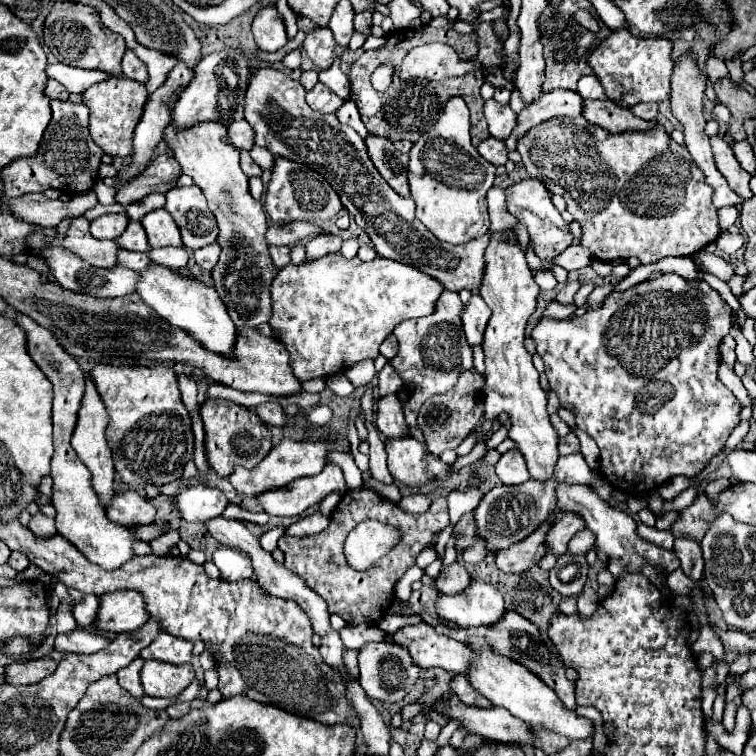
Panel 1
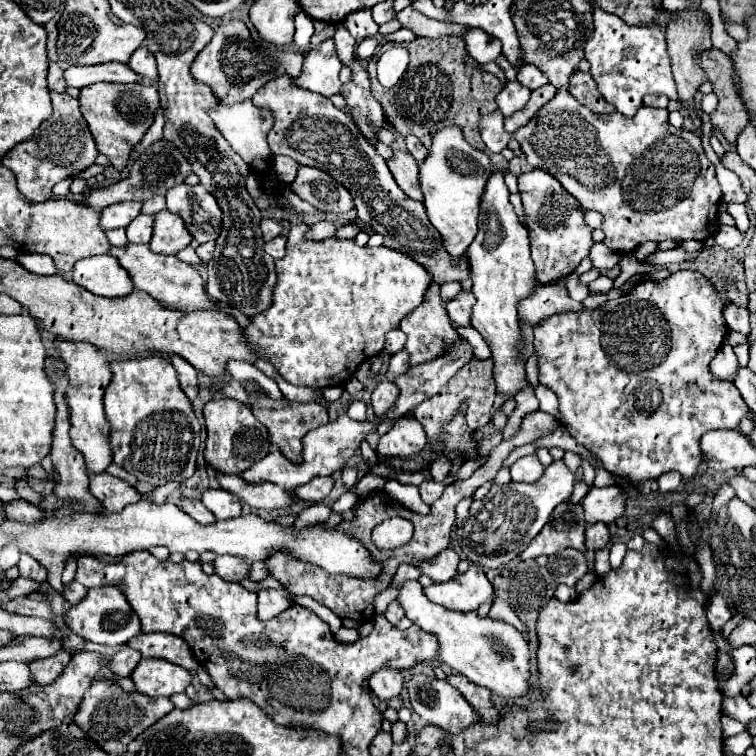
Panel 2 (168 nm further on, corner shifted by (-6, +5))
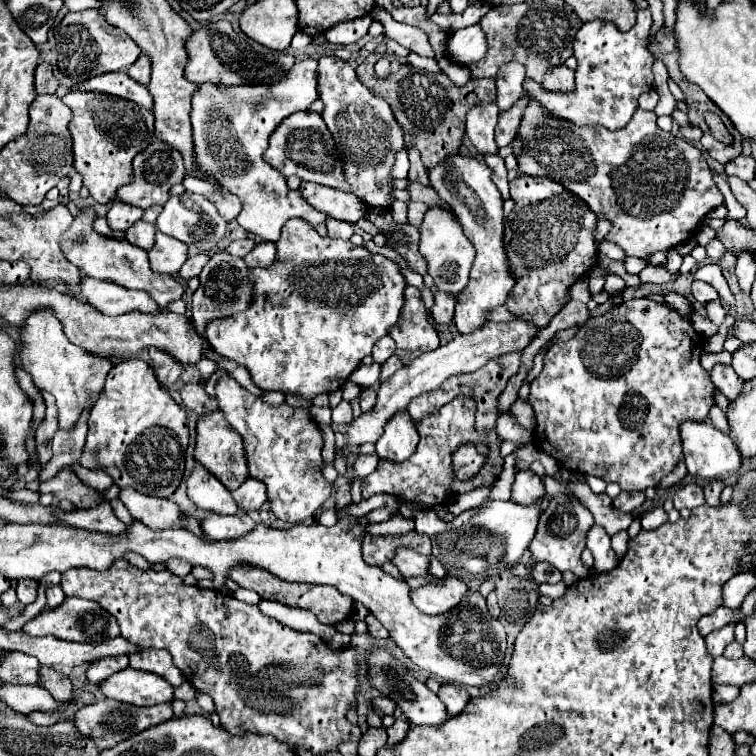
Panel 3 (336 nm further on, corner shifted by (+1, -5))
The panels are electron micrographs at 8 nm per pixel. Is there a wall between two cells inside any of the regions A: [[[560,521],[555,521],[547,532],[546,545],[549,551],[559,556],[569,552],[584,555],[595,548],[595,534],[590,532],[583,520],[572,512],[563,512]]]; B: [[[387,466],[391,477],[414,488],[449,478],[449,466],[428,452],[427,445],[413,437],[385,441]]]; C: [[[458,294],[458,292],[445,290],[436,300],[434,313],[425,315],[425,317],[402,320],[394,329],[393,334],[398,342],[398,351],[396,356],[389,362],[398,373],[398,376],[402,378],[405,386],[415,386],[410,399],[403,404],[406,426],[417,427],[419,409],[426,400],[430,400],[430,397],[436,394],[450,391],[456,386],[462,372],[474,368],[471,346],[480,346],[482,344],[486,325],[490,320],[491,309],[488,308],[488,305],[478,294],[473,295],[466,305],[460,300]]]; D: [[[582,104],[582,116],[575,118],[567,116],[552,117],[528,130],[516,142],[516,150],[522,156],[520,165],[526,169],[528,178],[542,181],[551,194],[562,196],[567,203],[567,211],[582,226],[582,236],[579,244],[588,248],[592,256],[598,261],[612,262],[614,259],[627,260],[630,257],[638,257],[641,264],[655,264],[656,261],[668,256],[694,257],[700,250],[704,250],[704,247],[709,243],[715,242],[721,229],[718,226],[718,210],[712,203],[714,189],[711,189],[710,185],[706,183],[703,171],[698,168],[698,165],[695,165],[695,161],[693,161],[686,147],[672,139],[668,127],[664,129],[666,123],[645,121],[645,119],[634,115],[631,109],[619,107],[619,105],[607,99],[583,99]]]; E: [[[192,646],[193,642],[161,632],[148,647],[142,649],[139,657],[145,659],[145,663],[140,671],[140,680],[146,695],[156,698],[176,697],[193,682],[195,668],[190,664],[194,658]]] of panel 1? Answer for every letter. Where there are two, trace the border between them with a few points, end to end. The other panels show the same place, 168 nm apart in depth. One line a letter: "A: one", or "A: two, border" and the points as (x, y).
A: two, border (585, 528), (580, 530), (567, 543), (567, 551)
B: one
C: two, border (465, 305), (460, 312), (460, 321), (465, 339), (471, 345)
D: two, border (582, 116), (592, 124), (609, 132), (647, 131), (655, 122)
E: two, border (145, 661), (155, 659), (176, 665), (189, 664)

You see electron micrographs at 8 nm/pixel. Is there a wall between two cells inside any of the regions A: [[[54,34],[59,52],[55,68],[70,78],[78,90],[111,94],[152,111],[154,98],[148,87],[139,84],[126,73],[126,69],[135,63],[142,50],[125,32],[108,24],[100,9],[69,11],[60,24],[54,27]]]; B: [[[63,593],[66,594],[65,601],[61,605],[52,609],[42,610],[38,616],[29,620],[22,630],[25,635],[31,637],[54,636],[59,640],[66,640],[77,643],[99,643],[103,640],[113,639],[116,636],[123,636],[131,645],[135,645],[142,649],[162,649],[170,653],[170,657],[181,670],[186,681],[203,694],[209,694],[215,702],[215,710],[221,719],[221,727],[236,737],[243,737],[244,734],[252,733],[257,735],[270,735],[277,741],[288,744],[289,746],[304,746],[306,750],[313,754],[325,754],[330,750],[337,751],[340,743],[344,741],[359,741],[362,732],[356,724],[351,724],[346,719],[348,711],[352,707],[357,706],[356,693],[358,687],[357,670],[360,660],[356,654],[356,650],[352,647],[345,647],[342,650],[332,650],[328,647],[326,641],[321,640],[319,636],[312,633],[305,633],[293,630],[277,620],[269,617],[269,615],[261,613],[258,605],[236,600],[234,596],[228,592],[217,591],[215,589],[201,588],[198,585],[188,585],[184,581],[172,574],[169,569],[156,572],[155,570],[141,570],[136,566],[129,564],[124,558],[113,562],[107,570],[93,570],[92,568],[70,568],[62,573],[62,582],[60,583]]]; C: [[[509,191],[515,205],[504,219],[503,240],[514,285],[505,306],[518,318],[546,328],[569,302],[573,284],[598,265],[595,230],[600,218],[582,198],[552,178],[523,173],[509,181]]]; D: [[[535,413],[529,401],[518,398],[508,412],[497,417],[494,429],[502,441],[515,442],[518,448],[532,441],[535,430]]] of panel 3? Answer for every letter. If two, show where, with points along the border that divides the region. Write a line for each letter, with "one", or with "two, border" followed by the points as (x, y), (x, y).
A: two, border (125, 71), (100, 73), (75, 86)
B: two, border (66, 597), (77, 596), (94, 601), (114, 617), (120, 635)
C: one
D: two, border (509, 411), (521, 425), (531, 432)

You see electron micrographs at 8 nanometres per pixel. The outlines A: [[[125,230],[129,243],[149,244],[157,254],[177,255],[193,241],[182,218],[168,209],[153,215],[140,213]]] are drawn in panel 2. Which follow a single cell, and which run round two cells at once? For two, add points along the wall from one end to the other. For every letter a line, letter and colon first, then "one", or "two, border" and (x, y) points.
A: two, border (153, 215), (152, 233), (149, 243)

